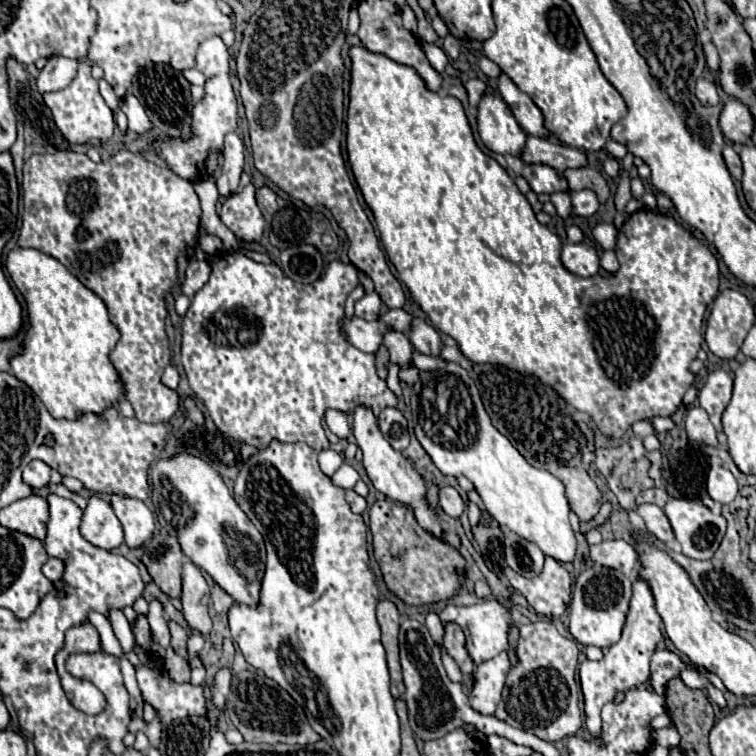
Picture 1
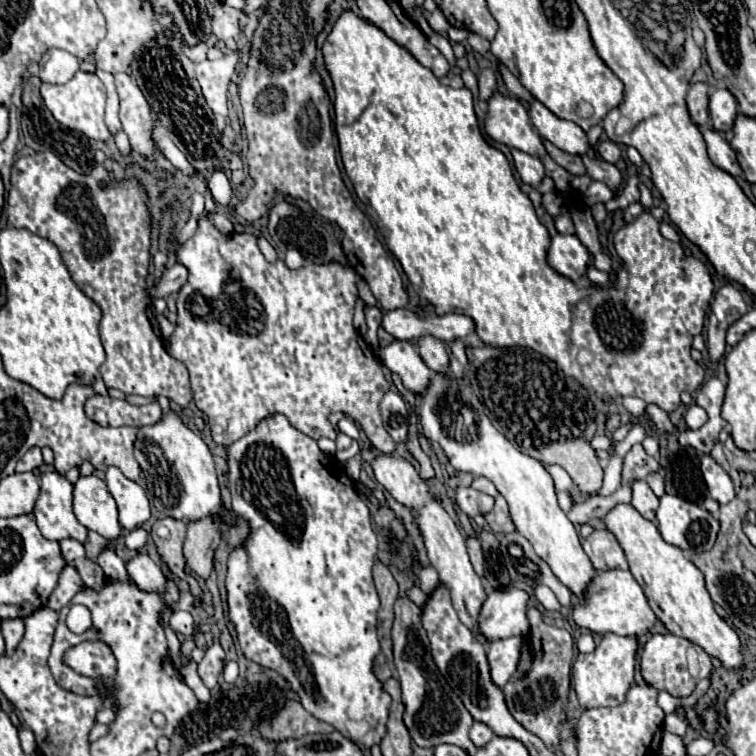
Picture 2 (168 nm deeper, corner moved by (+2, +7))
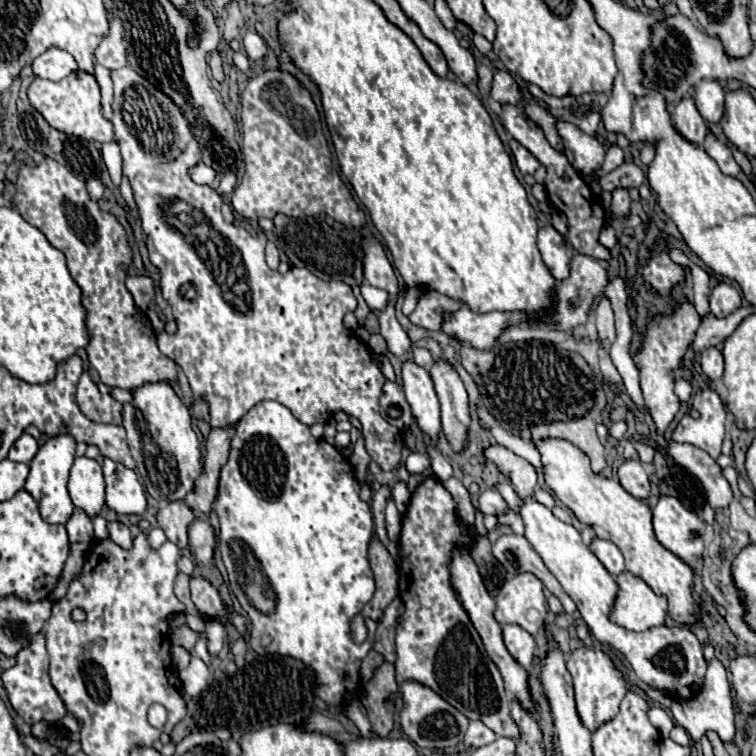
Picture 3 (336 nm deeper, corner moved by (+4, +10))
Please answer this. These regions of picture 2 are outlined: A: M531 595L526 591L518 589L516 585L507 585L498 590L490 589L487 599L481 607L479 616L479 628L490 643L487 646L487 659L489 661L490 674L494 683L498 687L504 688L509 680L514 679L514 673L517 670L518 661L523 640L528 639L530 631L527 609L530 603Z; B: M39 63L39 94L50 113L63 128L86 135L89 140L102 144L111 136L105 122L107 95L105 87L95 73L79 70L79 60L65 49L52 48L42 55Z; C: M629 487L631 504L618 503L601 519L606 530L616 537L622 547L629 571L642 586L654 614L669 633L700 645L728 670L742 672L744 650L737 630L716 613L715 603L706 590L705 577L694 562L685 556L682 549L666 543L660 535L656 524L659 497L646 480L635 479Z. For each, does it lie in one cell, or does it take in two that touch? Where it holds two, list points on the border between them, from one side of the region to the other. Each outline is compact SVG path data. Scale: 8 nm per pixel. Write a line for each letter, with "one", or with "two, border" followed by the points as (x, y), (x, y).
A: two, border (525, 639), (521, 635), (512, 635), (497, 638), (490, 642)
B: two, border (79, 70), (61, 84), (40, 82)
C: two, border (631, 503), (643, 516), (655, 523)

